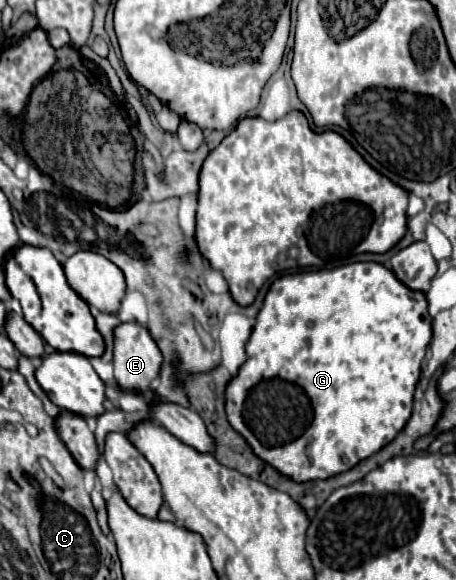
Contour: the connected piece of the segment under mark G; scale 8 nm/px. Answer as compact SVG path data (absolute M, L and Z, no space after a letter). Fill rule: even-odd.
M355 262L347 266L339 266L333 270L315 270L315 272L297 272L285 274L277 278L265 296L263 308L257 314L251 338L245 346L247 360L239 368L239 372L227 382L225 388L225 412L227 420L237 434L249 444L253 454L263 462L271 464L283 476L295 482L309 480L327 480L337 474L343 474L357 466L361 460L373 456L381 448L385 448L407 424L413 406L413 392L421 376L421 364L427 352L427 344L431 340L431 316L427 312L427 300L423 292L409 290L405 284L397 280L397 276L377 262Z

